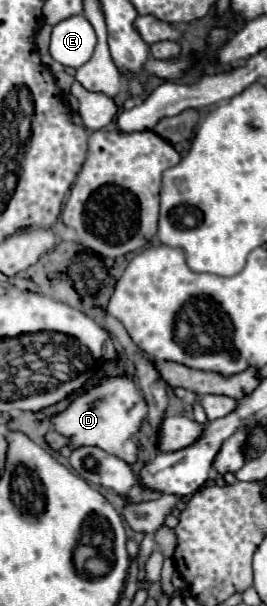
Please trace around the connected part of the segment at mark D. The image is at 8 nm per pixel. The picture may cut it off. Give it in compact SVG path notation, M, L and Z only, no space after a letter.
M110 378L108 380L110 392L84 392L78 396L64 412L54 416L54 428L68 436L74 446L98 446L128 464L136 462L138 446L136 446L136 432L148 412L144 398L138 394L136 380L124 378Z

